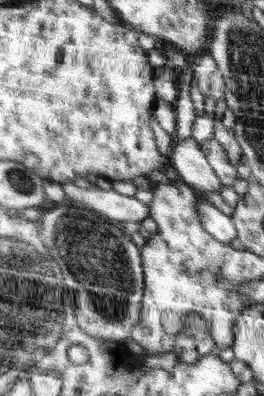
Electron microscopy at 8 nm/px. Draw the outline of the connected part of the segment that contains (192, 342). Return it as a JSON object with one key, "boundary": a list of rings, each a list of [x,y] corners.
{"boundary":[[[186,317],[184,327],[174,338],[175,348],[172,352],[177,355],[178,361],[193,364],[202,356],[217,352],[215,342],[207,331],[204,320],[195,322],[194,318]]]}

